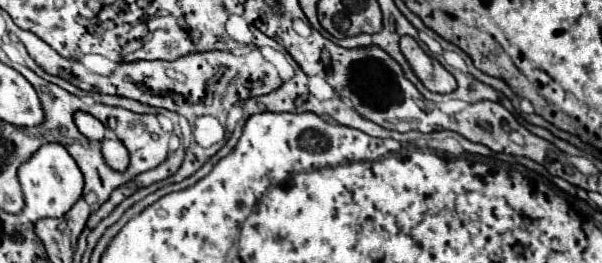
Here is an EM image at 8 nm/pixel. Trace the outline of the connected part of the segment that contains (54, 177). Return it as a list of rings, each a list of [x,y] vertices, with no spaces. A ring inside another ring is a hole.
[[[47,142],[33,152],[31,158],[19,166],[17,178],[23,188],[23,196],[55,196],[55,214],[65,214],[83,192],[83,174],[77,162],[61,144],[55,142]],[[27,178],[31,178],[31,182]]]

